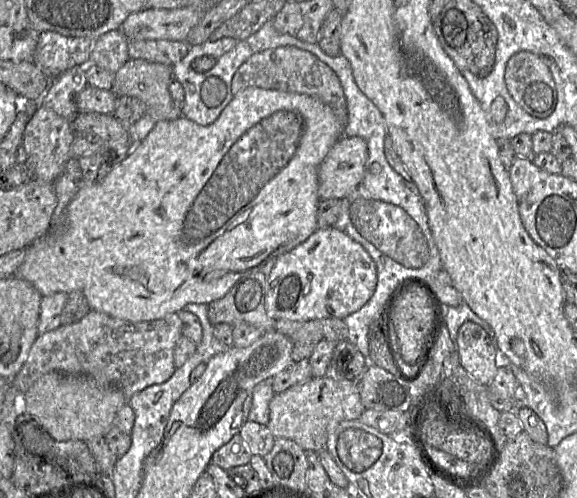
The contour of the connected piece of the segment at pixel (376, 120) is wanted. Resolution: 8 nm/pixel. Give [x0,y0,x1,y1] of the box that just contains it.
[304,44,442,360]

